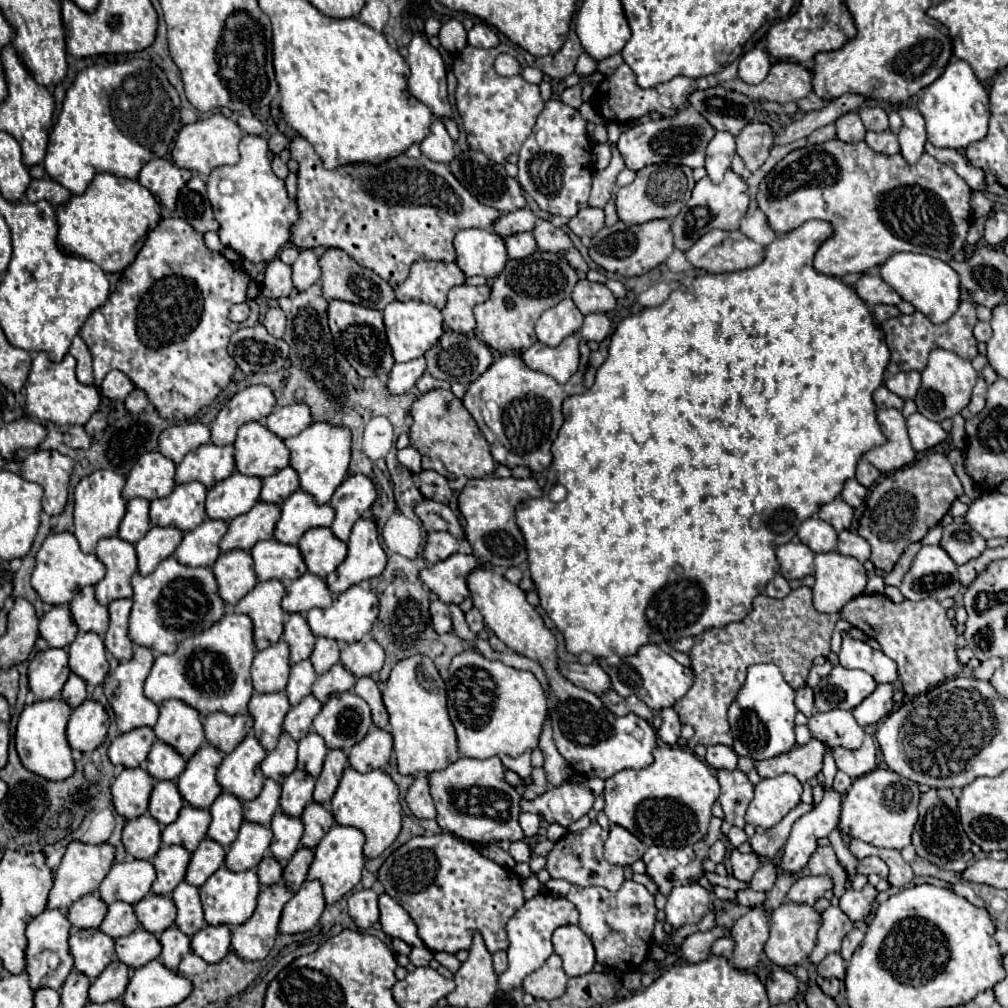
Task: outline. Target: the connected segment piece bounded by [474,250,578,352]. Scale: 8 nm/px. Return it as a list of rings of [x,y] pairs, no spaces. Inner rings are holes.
[[[538,250],[528,258],[508,260],[504,272],[500,272],[490,286],[490,290],[492,290],[490,298],[474,308],[476,338],[486,342],[490,348],[494,348],[498,352],[528,348],[530,344],[536,342],[534,322],[540,318],[540,314],[546,308],[552,308],[554,304],[568,298],[572,288],[576,286],[576,282],[578,282],[576,270],[568,264],[566,258],[552,254],[552,252]],[[516,264],[526,264],[526,266],[522,266],[516,272],[514,270]],[[512,276],[516,276],[516,284],[510,284]]]

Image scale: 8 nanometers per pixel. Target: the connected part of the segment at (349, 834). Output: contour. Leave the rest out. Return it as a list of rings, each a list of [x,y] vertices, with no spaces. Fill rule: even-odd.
[[[336,824],[314,848],[314,860],[308,870],[308,880],[318,880],[322,884],[326,906],[332,906],[334,902],[338,902],[344,894],[348,894],[360,882],[362,868],[366,862],[362,854],[362,844],[364,844],[362,832],[358,832],[356,828],[342,828]]]

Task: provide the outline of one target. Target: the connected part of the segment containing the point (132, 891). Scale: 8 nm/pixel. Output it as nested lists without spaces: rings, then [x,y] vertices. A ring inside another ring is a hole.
[[[148,860],[118,862],[110,868],[108,876],[102,880],[98,896],[106,904],[120,900],[134,906],[150,892],[154,876],[156,876],[154,866]]]

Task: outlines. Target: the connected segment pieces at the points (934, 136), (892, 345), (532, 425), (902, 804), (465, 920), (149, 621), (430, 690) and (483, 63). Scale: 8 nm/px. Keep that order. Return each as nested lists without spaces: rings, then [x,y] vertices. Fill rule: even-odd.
[[[950,60],[944,74],[918,94],[918,110],[926,120],[928,142],[936,148],[964,150],[968,144],[978,142],[988,134],[988,94],[964,60]]]
[[[960,302],[958,310],[954,316],[944,322],[944,324],[932,324],[922,312],[912,312],[912,314],[902,314],[898,318],[888,318],[884,322],[878,322],[876,326],[884,332],[886,344],[890,350],[890,362],[886,366],[886,372],[896,374],[896,372],[908,372],[908,370],[918,370],[922,372],[926,368],[926,360],[930,350],[934,348],[944,348],[954,354],[958,354],[964,360],[972,360],[978,356],[978,342],[972,336],[972,328],[978,322],[976,318],[976,308],[972,302]]]
[[[580,340],[580,368],[566,384],[560,384],[542,372],[526,368],[518,354],[506,354],[498,356],[492,366],[468,386],[462,404],[488,440],[494,462],[508,468],[528,466],[534,474],[550,466],[550,446],[564,420],[560,412],[562,402],[568,396],[582,394],[586,390],[582,386],[582,378],[588,366],[588,354],[590,348],[586,340]]]
[[[886,768],[872,770],[864,776],[858,776],[844,794],[838,830],[850,838],[864,840],[878,848],[902,850],[910,844],[910,834],[918,820],[918,802],[920,790],[916,782],[902,778],[900,774]]]
[[[448,832],[410,838],[384,860],[378,870],[378,880],[384,884],[384,890],[410,914],[418,928],[418,936],[432,952],[458,954],[460,950],[470,950],[474,934],[480,934],[484,938],[490,954],[506,950],[510,944],[506,936],[506,922],[526,902],[518,874],[498,866],[490,858],[482,856],[472,844],[460,842]]]
[[[166,558],[150,576],[132,576],[132,612],[128,622],[128,638],[146,646],[156,654],[174,652],[178,640],[194,636],[224,614],[224,600],[216,592],[216,580],[210,568],[186,568],[176,558]]]
[[[414,654],[400,660],[386,680],[382,700],[390,714],[394,754],[400,774],[444,770],[458,760],[458,742],[446,708],[446,686],[428,656]]]
[[[498,44],[494,48],[474,48],[466,46],[462,54],[454,60],[454,74],[458,78],[456,88],[456,108],[464,120],[466,142],[470,150],[484,152],[492,162],[506,164],[510,154],[518,154],[522,142],[530,136],[538,114],[544,108],[544,100],[540,98],[540,90],[536,84],[526,82],[520,74],[504,78],[496,74],[494,60],[498,54],[508,52],[512,54],[520,66],[526,66],[522,54],[518,54],[512,46]]]

